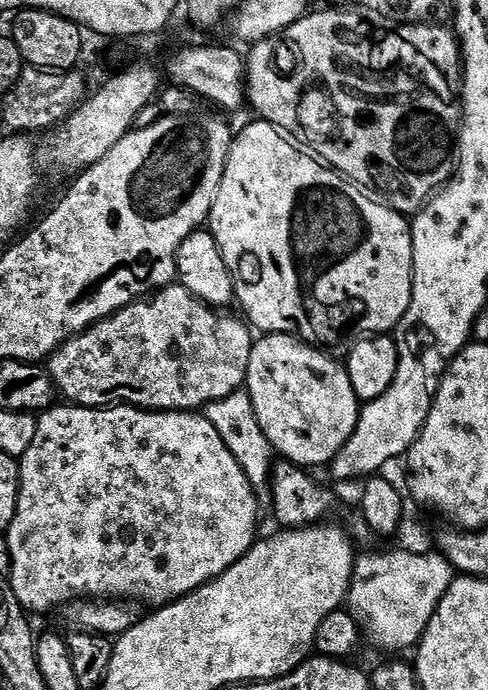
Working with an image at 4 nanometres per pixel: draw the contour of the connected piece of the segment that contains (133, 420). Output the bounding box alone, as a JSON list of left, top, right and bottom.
[7,406,258,613]

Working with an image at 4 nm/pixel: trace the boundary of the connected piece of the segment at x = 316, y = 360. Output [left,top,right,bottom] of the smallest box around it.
[246,332,362,470]

